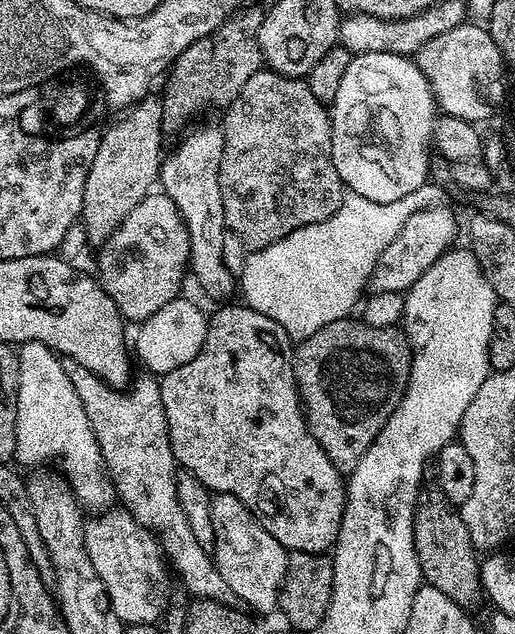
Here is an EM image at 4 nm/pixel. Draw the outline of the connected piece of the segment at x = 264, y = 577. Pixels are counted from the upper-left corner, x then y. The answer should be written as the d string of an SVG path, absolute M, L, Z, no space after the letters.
M212 495L212 520L214 521L214 562L217 573L226 581L233 596L245 608L256 611L277 610L280 601L280 586L288 568L289 551L284 548L262 525L256 522L246 505L233 495Z

